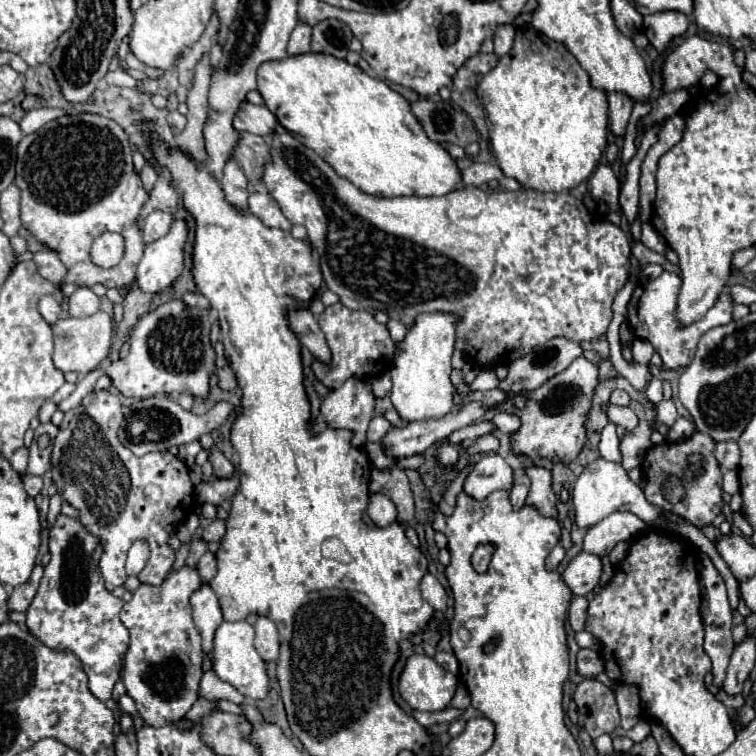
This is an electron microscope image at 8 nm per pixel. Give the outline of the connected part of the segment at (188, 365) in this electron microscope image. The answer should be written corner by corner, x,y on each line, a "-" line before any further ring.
174,300
174,302
164,302
158,308
154,308
152,312
148,312
146,316
142,316
132,332
132,346
126,358
120,358
116,362
112,362
108,368
96,368
94,372
90,372
84,380
80,380
76,384
76,392
72,396
68,396
66,400
62,400
58,404
58,410
68,412
72,408
78,408
78,404
82,402
82,398
94,390
94,382
102,376
108,374
112,378
112,384
116,386
118,392
122,392
128,398
150,398
156,394
172,394
172,392
188,392
192,396
208,396
208,380
210,374
214,372
214,348
210,346
210,320
208,320
208,310
202,308
188,308
182,300

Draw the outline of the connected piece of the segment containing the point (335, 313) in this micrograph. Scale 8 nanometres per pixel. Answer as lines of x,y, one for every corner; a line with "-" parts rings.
334,304
320,314
318,324
326,334
328,346
332,350
332,362
328,366
314,362
314,374
330,390
340,388
350,376
376,378
390,368
394,360
394,342
388,334
388,328
384,324
378,324
370,312
350,310
344,304

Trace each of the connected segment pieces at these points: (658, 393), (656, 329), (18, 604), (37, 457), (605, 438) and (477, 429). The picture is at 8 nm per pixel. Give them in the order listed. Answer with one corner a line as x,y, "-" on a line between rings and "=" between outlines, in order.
654,378
654,380
650,382
650,386
646,388
646,396
648,396
648,400
654,402
654,404
662,402
662,380
660,380
660,378
=
663,271
656,280
643,284
643,287
640,288
641,296
632,296
637,301
636,316
638,316
638,324
640,324
634,330
634,334
642,340
648,340
654,346
654,350
662,356
664,370
674,370
674,372
678,372
690,364
690,360
694,358
694,348
698,344
698,336
702,336
702,332
708,332
710,328
714,328
718,324
728,324
732,320
732,308
734,308
732,296
724,290
705,317
699,322
680,328
680,324
676,322
676,298
678,298
680,286
682,286
682,280
676,272
=
38,564
34,568
30,580
26,584
16,586
16,590
12,592
12,596
8,598
8,610
18,610
18,612
26,612
28,610
28,606
30,606
36,590
38,590
38,582
42,578
42,572
44,572
44,568
42,568
42,564
=
34,438
32,446
30,446
30,462
28,462
28,470
26,472
42,476
48,470
48,466
50,466
50,454
52,454
52,444
48,448
40,450
38,444
36,444
36,438
=
608,422
602,430
602,438
600,438
600,444
598,444
598,452
602,458
606,460
622,460
620,456
620,450
618,450
618,436
616,436
616,424
614,422
=
484,420
484,422
479,422
476,424
469,425
460,430
453,432
448,438
447,441
451,444
459,444
462,440
472,439
476,440
479,437
492,433
497,430
497,427
490,422
490,420

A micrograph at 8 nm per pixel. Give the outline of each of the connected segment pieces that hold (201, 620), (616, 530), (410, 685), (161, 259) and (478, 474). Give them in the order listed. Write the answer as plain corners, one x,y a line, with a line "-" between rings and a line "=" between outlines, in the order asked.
204,582
192,596
190,596
190,606
192,606
192,616
194,624
202,636
202,650
204,650
204,660
202,660
202,670
208,672
212,670
212,640
216,628
222,624
222,610
218,604
216,594
212,588
=
612,512
598,524
594,524
584,536
584,552
606,556
616,542
630,542
634,536
648,530
648,524
632,512
=
412,654
406,658
402,668
398,690
404,702
408,702
414,710
444,710
454,692
456,692
458,678
444,670
434,658
426,654
=
174,220
170,232
160,240
146,244
144,256
138,262
136,282
148,292
156,294
166,290
180,274
184,266
184,244
188,236
188,226
184,220
=
486,454
470,472
464,484
464,492
476,500
484,500
494,490
510,490
512,484
514,474
506,460
500,454

